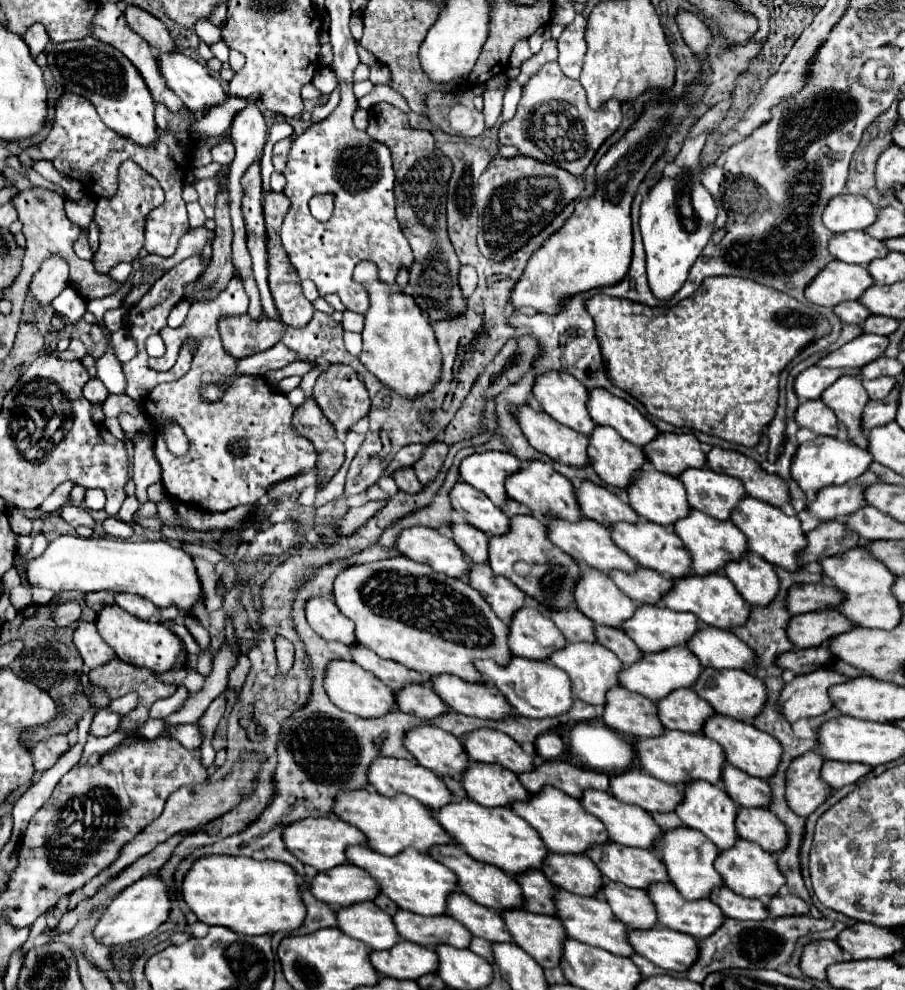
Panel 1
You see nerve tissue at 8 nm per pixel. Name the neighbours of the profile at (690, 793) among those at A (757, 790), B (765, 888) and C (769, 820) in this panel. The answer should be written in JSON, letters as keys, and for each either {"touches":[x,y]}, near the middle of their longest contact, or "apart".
{"A":{"touches":[729,795]},"B":{"touches":[730,847]},"C":{"touches":[735,824]}}

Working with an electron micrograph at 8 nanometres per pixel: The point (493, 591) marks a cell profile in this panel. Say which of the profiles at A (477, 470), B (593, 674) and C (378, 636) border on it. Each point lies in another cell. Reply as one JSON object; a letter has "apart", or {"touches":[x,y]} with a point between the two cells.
{"A":"apart","B":"apart","C":{"touches":[486,601]}}

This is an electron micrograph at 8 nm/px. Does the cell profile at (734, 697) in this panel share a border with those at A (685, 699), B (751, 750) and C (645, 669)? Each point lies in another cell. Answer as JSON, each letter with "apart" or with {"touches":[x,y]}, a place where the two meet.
{"A":{"touches":[705,700]},"B":{"touches":[733,718]},"C":{"touches":[698,679]}}

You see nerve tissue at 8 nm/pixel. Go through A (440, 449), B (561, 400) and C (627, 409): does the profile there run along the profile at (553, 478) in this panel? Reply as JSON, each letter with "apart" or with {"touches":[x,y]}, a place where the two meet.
{"A":"apart","B":"apart","C":"apart"}

